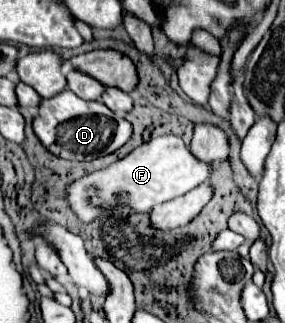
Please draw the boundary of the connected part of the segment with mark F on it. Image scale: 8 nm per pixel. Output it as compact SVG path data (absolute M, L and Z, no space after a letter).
M167 134L161 138L153 138L139 148L135 148L129 156L115 162L113 166L83 176L81 180L67 186L67 200L73 212L83 220L91 222L97 214L97 208L107 210L113 200L119 200L121 194L129 194L129 206L133 212L147 212L157 204L163 204L175 196L181 196L201 182L205 182L213 174L213 164L205 164L197 160L189 152L189 146L183 144L179 136Z

